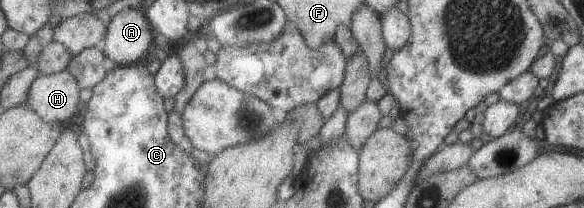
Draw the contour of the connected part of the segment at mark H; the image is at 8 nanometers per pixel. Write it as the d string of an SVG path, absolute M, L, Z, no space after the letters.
M70 69L56 72L52 75L42 74L35 80L35 84L33 84L33 88L31 88L28 106L35 108L37 112L50 123L69 124L70 119L79 112L80 107L83 105L81 90L80 80L77 80L77 77Z

